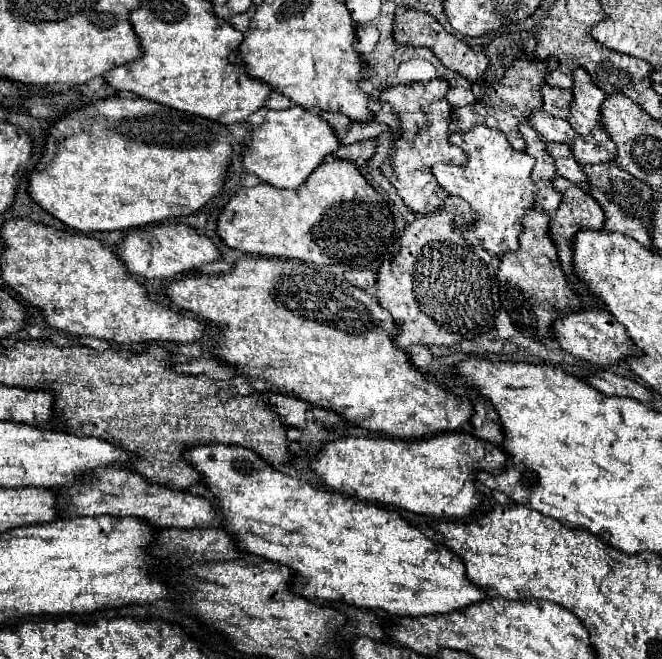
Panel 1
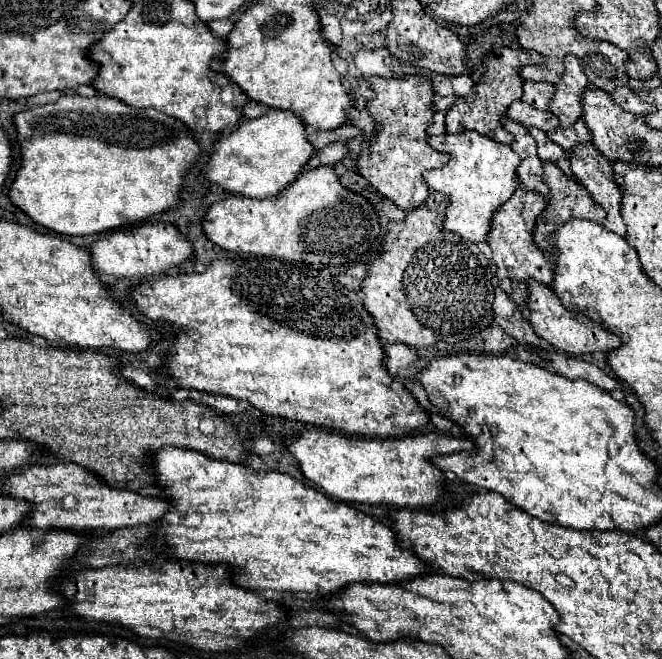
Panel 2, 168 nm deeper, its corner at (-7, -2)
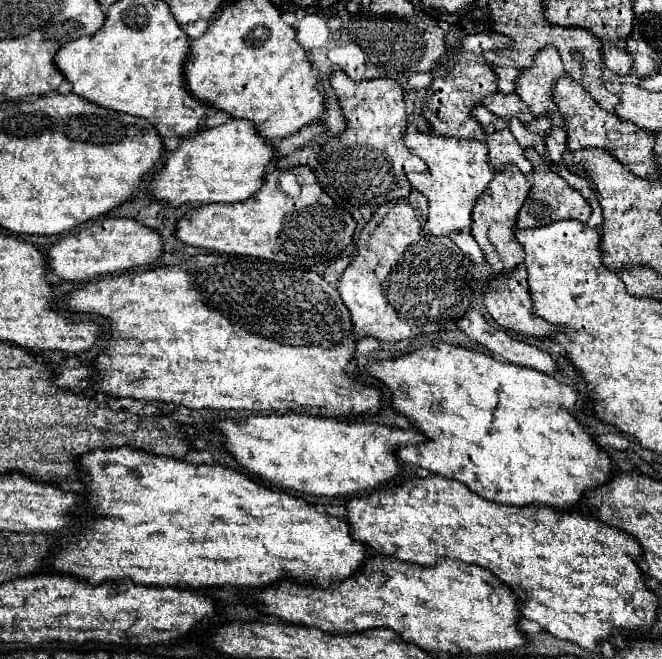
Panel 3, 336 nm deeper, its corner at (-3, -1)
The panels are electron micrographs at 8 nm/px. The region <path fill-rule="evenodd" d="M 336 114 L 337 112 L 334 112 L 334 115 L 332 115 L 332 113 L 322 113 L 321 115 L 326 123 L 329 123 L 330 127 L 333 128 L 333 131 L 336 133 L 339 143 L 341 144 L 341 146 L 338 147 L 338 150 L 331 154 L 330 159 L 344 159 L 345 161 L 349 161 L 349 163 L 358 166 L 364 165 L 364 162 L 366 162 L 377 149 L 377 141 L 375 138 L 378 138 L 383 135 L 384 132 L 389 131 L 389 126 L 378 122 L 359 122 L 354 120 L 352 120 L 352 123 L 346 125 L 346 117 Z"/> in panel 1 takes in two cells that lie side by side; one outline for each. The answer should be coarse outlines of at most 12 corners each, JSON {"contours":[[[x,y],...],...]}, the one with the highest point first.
{"contours":[[[322,113],[341,145],[375,139],[390,130],[378,122],[352,120]],[[375,139],[341,145],[330,159],[364,165],[377,149]]]}

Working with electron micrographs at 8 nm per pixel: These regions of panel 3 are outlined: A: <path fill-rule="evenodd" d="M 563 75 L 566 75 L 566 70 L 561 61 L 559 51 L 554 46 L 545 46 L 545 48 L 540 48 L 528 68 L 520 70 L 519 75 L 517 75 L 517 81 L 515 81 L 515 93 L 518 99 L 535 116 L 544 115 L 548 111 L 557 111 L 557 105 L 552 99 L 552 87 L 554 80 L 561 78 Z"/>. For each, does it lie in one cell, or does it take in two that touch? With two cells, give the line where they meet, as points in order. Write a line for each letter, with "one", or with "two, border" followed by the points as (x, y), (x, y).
A: one

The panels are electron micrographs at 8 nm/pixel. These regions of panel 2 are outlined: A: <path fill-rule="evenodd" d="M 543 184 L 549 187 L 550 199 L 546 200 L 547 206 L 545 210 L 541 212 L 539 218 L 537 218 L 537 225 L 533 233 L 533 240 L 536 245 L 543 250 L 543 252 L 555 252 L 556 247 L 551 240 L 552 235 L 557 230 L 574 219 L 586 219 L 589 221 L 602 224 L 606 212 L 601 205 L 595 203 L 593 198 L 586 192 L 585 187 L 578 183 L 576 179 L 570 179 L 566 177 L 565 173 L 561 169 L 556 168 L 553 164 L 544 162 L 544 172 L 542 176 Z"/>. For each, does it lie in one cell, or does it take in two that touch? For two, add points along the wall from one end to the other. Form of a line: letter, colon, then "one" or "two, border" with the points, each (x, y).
A: one

